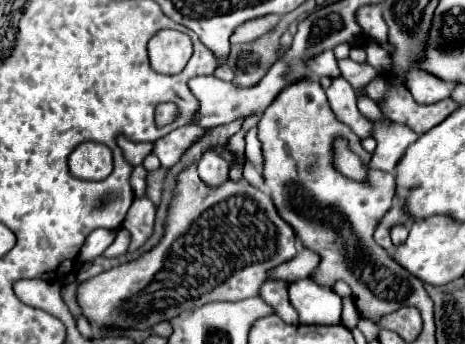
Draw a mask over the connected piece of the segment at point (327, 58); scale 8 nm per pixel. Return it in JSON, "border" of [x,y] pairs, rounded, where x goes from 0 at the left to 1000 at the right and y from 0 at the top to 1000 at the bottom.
{"border":[[[712,145],[690,151],[690,163],[682,163],[682,174],[656,174],[656,186],[665,186],[665,198],[673,198],[673,215],[682,215],[682,221],[720,227],[733,215],[725,198],[725,174],[720,174]]]}

